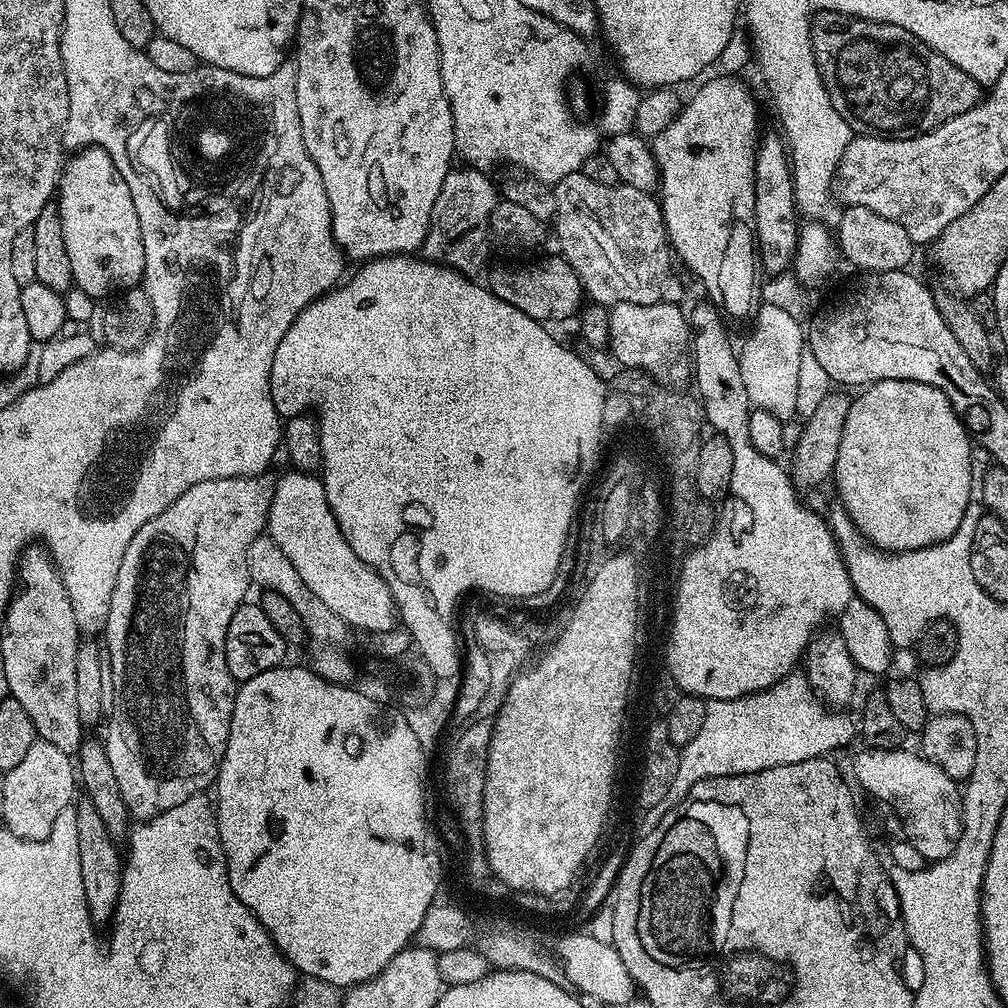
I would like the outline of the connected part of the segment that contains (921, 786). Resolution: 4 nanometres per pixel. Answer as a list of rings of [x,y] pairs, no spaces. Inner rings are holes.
[[[869,747],[854,756],[852,772],[860,779],[861,786],[872,795],[872,798],[886,798],[891,804],[896,804],[896,809],[902,814],[902,836],[910,846],[914,846],[928,862],[944,860],[952,853],[952,844],[957,844],[960,833],[960,810],[964,807],[964,802],[958,791],[957,781],[950,779],[946,770],[937,772],[931,765],[923,764],[926,757],[920,762],[914,762],[911,754],[899,756],[901,750],[901,747],[893,748],[892,751]]]

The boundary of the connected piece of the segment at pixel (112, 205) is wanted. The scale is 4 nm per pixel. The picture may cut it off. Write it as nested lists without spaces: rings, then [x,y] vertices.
[[[89,146],[67,157],[60,173],[58,207],[75,287],[101,298],[111,292],[124,293],[143,281],[144,247],[138,210],[134,210],[130,186],[126,186],[118,166],[114,166],[114,158],[106,150]]]

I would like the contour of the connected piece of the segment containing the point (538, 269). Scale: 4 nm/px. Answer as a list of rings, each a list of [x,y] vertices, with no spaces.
[[[556,256],[550,257],[549,260],[536,260],[525,268],[493,267],[487,273],[489,276],[486,287],[489,292],[502,298],[502,302],[510,302],[510,306],[522,310],[522,314],[535,320],[568,320],[571,316],[573,319],[585,303],[586,293],[580,285],[578,274],[568,265],[568,261]]]

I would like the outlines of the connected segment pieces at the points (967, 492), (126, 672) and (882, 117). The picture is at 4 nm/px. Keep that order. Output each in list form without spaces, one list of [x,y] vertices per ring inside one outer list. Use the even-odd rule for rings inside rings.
[[[879,380],[877,384],[867,385],[860,397],[855,397],[850,406],[850,414],[846,414],[846,426],[842,430],[842,446],[838,446],[838,458],[836,459],[836,492],[840,495],[839,503],[850,514],[854,526],[860,531],[864,539],[873,548],[879,548],[882,552],[906,552],[916,551],[919,548],[932,547],[935,544],[949,539],[959,522],[966,514],[966,508],[974,500],[974,480],[972,484],[972,448],[973,441],[964,429],[964,423],[958,418],[954,406],[934,386],[926,386],[922,382],[913,380]]]
[[[253,474],[251,476],[231,476],[217,480],[203,480],[186,490],[158,518],[150,518],[134,538],[130,538],[130,546],[126,546],[126,554],[122,554],[122,566],[118,566],[118,582],[114,586],[114,594],[110,598],[108,621],[102,629],[102,636],[108,639],[106,644],[106,664],[112,670],[114,690],[110,701],[110,715],[107,717],[108,740],[103,741],[106,754],[110,758],[110,767],[114,769],[114,778],[118,778],[118,790],[122,790],[122,798],[126,802],[129,813],[137,821],[143,822],[160,816],[163,812],[174,810],[186,802],[186,798],[201,795],[211,789],[220,773],[220,763],[226,754],[226,742],[230,738],[230,718],[234,714],[236,689],[238,682],[230,674],[230,666],[226,666],[226,630],[230,626],[230,618],[234,618],[234,610],[245,603],[244,596],[250,589],[248,578],[248,551],[250,542],[254,542],[265,531],[270,502],[274,498],[277,477],[272,474]]]
[[[816,12],[812,22],[812,46],[818,74],[826,86],[832,108],[842,114],[853,133],[862,136],[899,138],[929,132],[954,118],[966,114],[982,99],[982,86],[964,70],[958,70],[942,54],[922,42],[910,30],[877,20],[860,20],[841,12]]]

